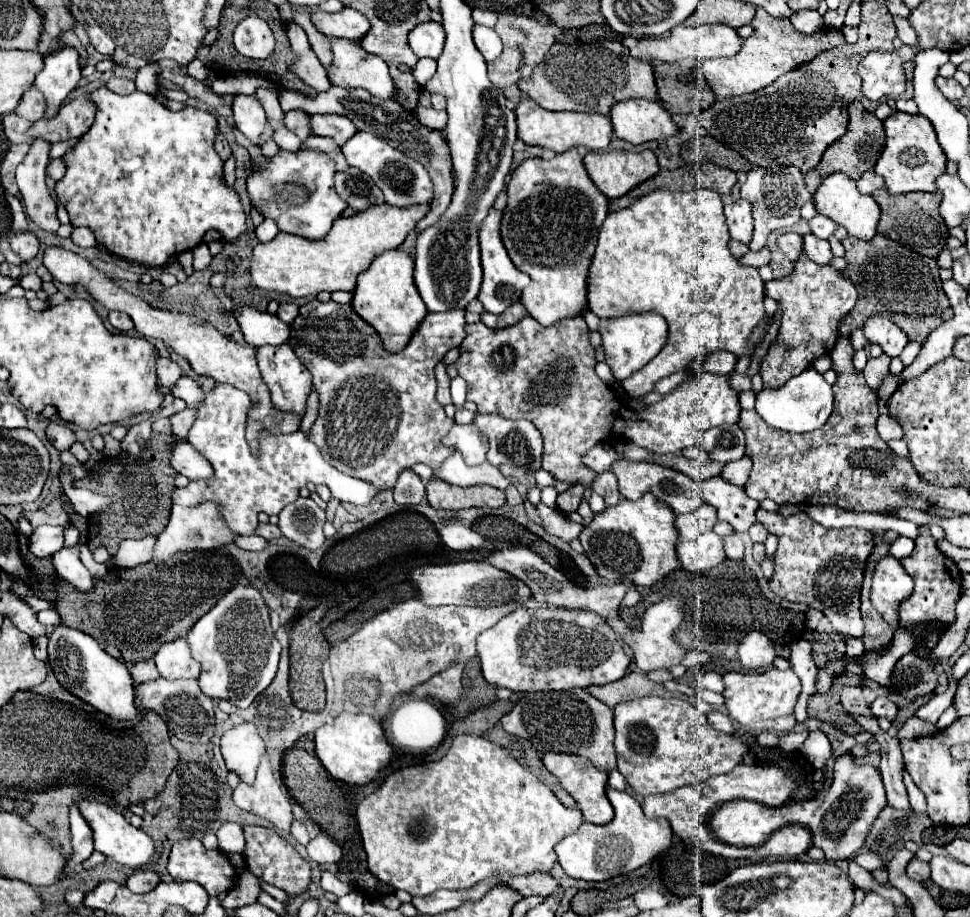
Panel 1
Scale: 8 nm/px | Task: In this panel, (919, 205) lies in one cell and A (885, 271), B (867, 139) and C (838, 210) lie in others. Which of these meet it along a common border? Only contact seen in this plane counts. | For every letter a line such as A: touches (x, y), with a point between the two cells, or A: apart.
A: touches (905, 245)
B: apart
C: touches (880, 211)

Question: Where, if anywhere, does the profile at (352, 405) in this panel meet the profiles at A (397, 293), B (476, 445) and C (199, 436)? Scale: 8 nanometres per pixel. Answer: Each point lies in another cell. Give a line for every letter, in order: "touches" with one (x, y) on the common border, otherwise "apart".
A: touches (379, 334)
B: touches (445, 437)
C: touches (341, 470)

